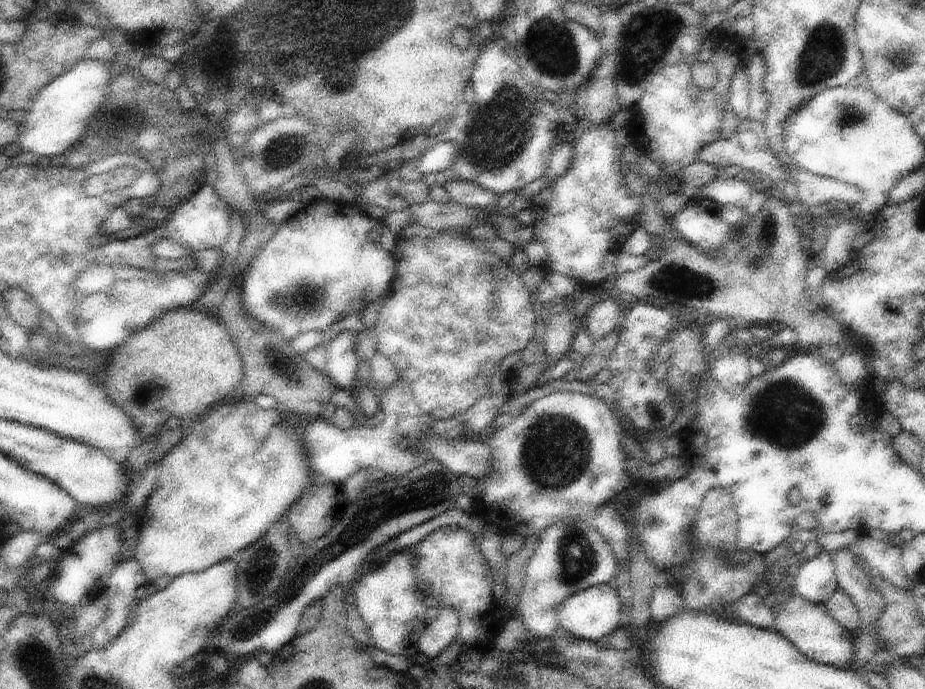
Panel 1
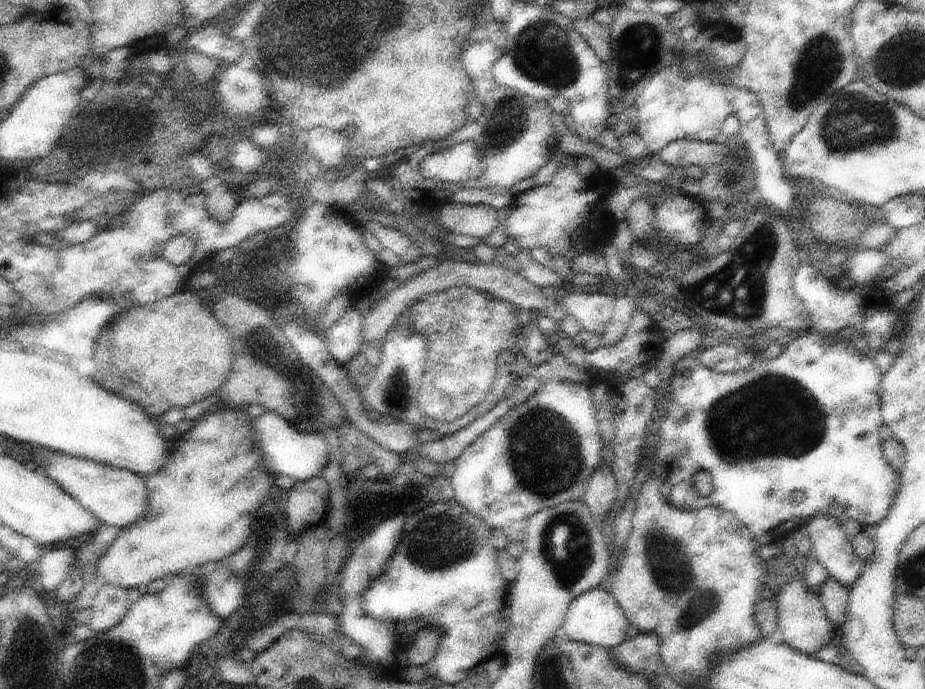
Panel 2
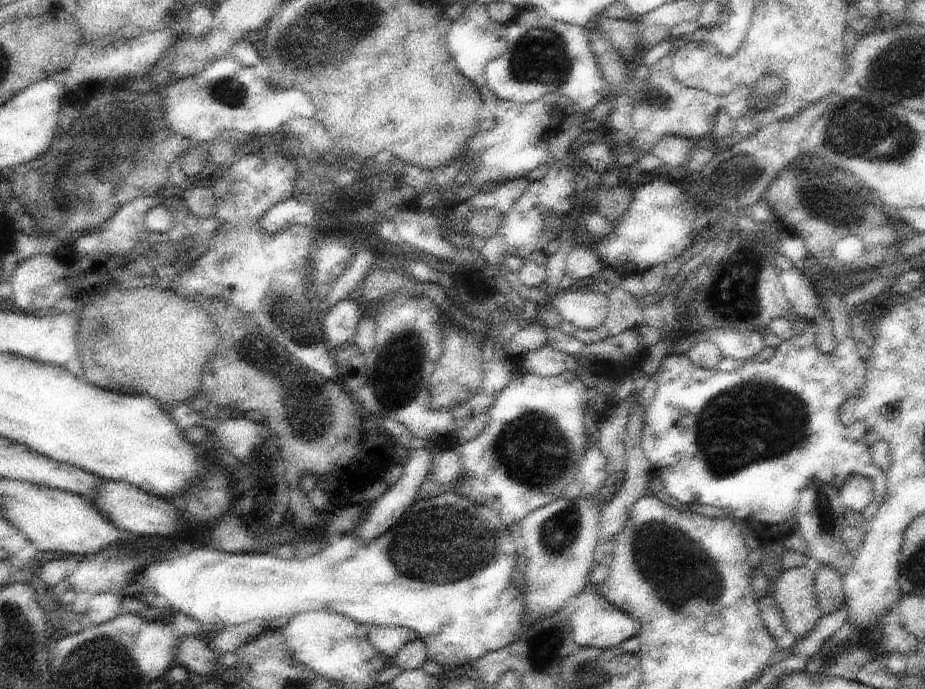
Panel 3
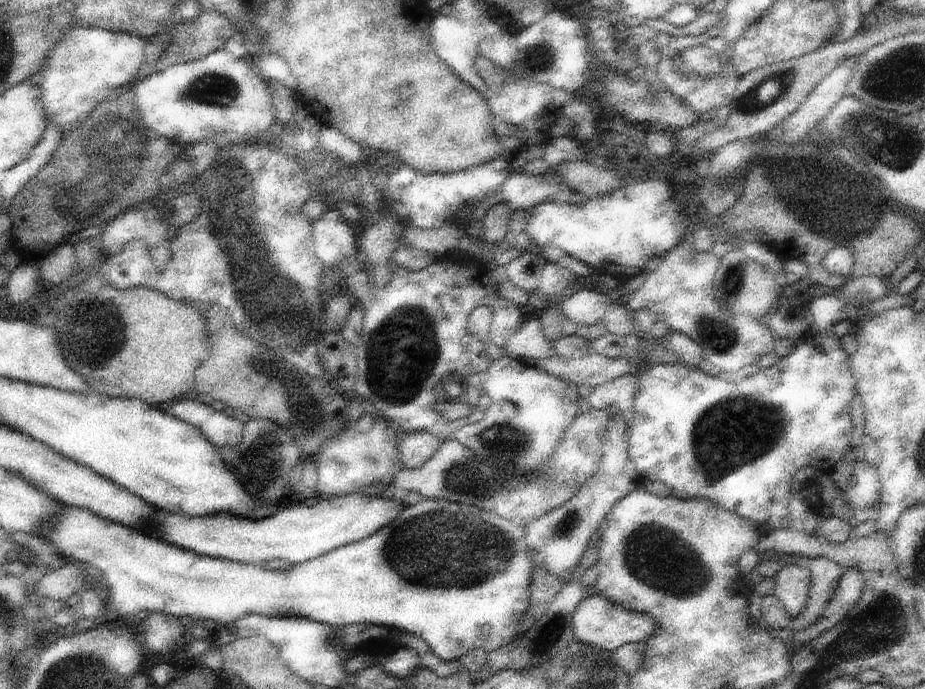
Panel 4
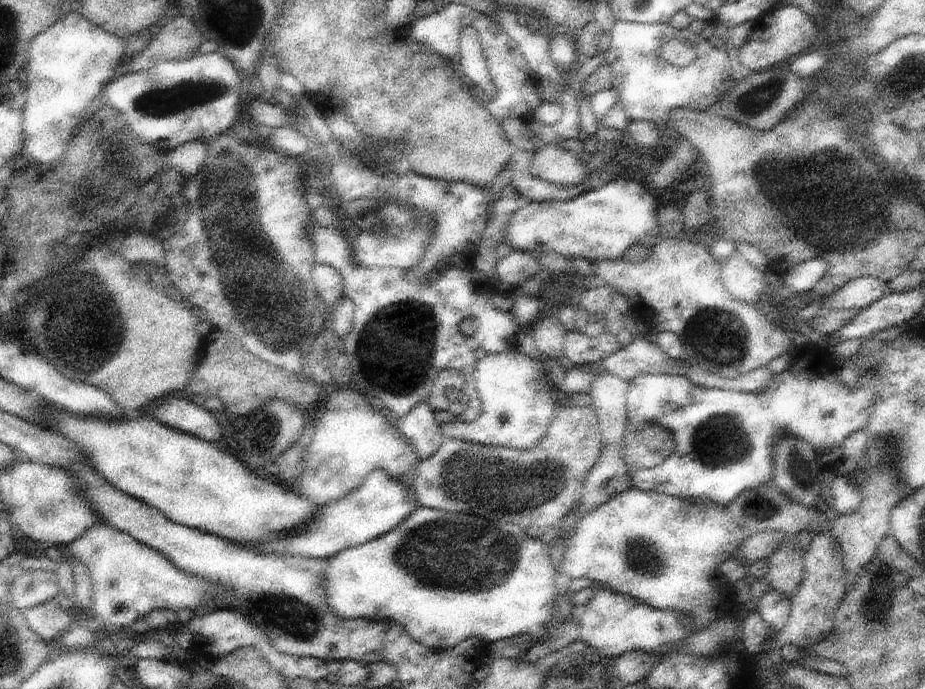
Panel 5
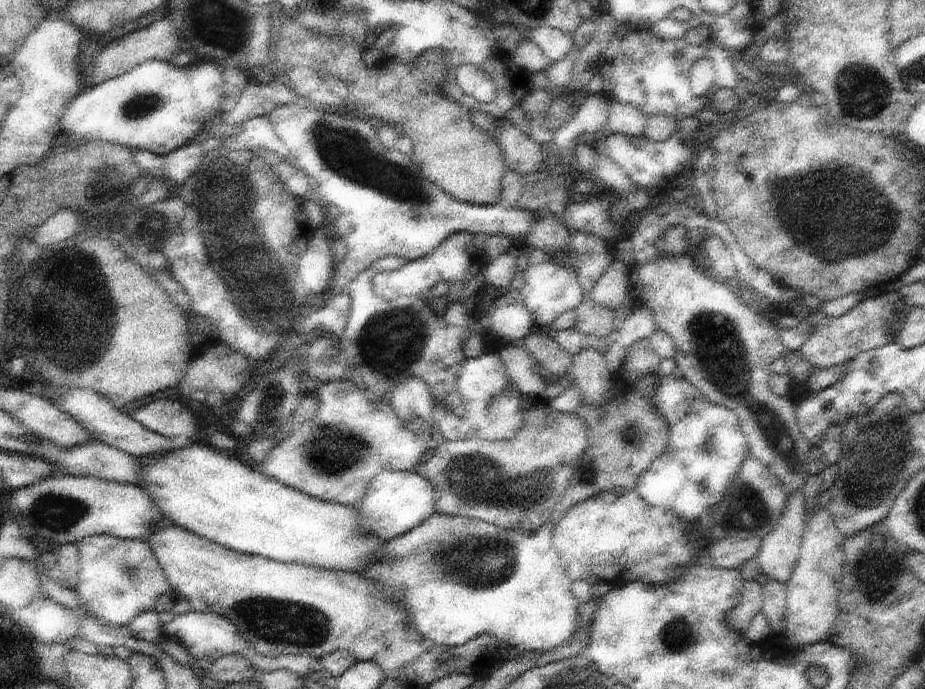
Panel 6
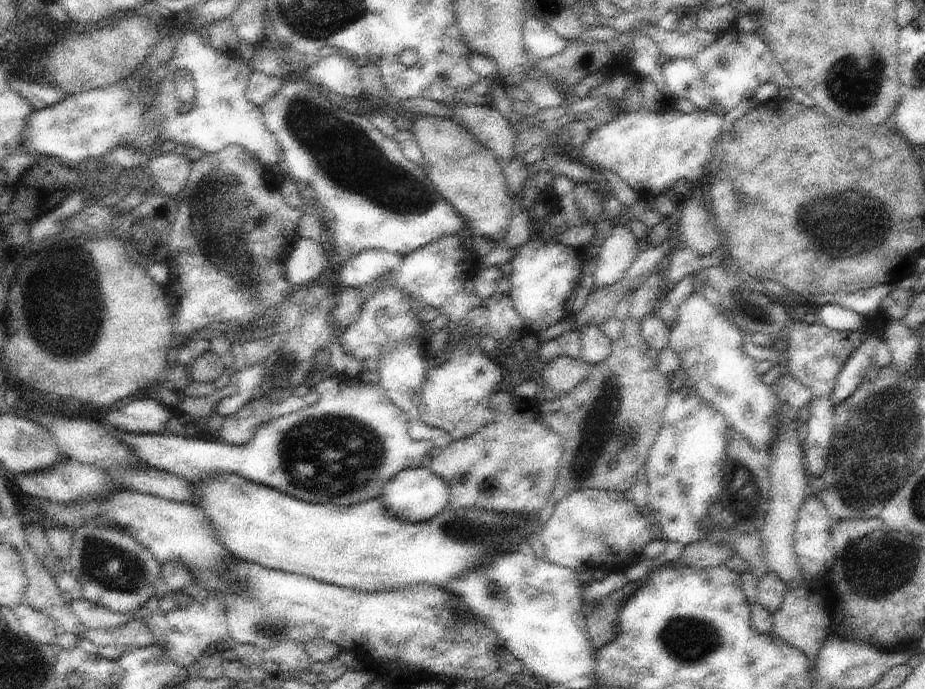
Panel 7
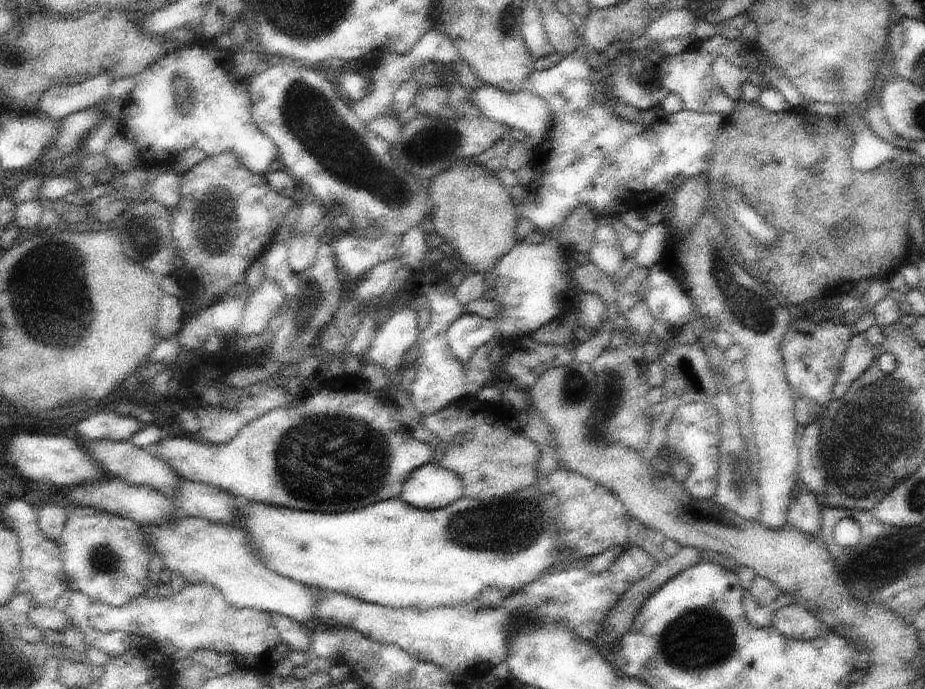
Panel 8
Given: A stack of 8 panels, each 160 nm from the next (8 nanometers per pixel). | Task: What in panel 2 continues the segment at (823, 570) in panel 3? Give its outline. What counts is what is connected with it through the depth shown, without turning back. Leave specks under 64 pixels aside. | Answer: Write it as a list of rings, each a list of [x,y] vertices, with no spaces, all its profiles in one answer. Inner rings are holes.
[[[830,576],[830,578],[826,578],[826,584],[822,584],[818,596],[828,619],[837,628],[841,628],[848,611],[849,591],[846,586],[843,586],[838,580]]]

